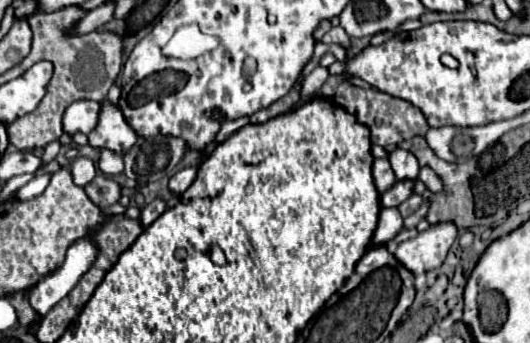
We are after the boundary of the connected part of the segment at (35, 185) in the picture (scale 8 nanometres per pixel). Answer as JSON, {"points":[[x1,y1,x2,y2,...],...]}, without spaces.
{"points":[[37,172,37,174,33,176,33,180,29,180,23,188,19,188,17,198,19,198,19,200,31,200,31,198,39,196,39,194,49,186,49,178,51,178,51,174,47,174,47,172]]}

